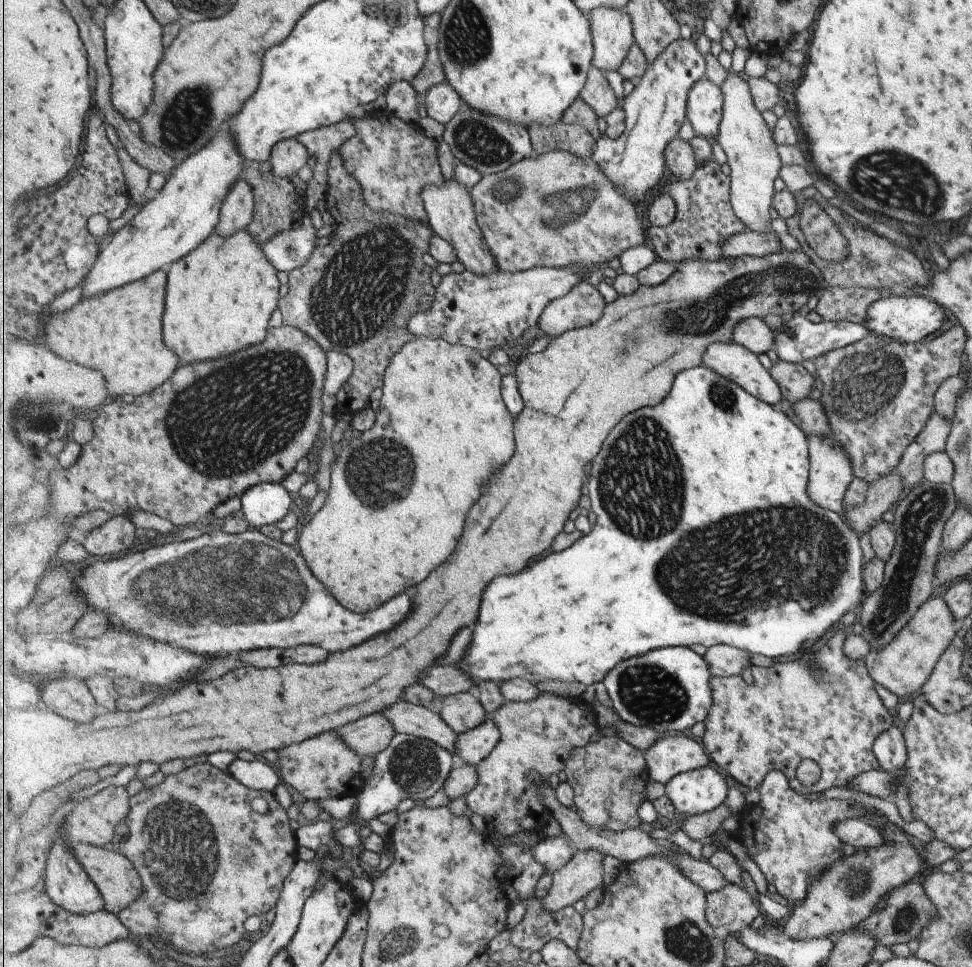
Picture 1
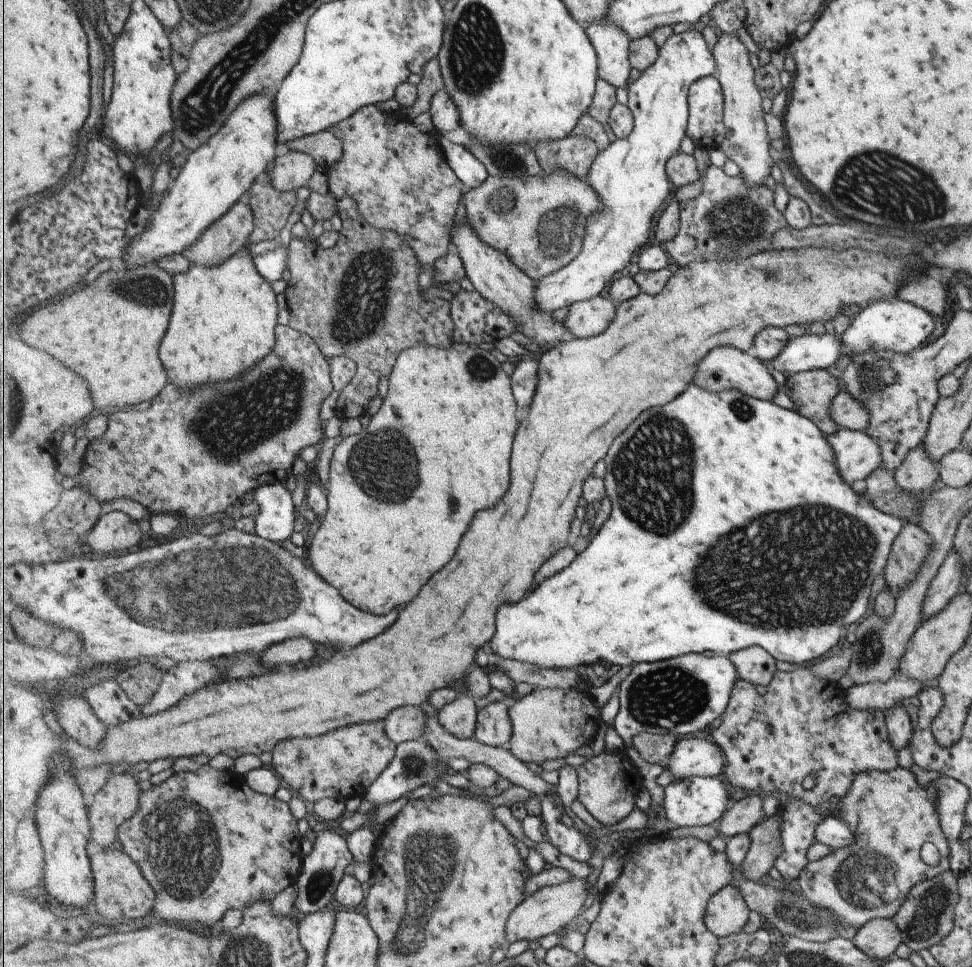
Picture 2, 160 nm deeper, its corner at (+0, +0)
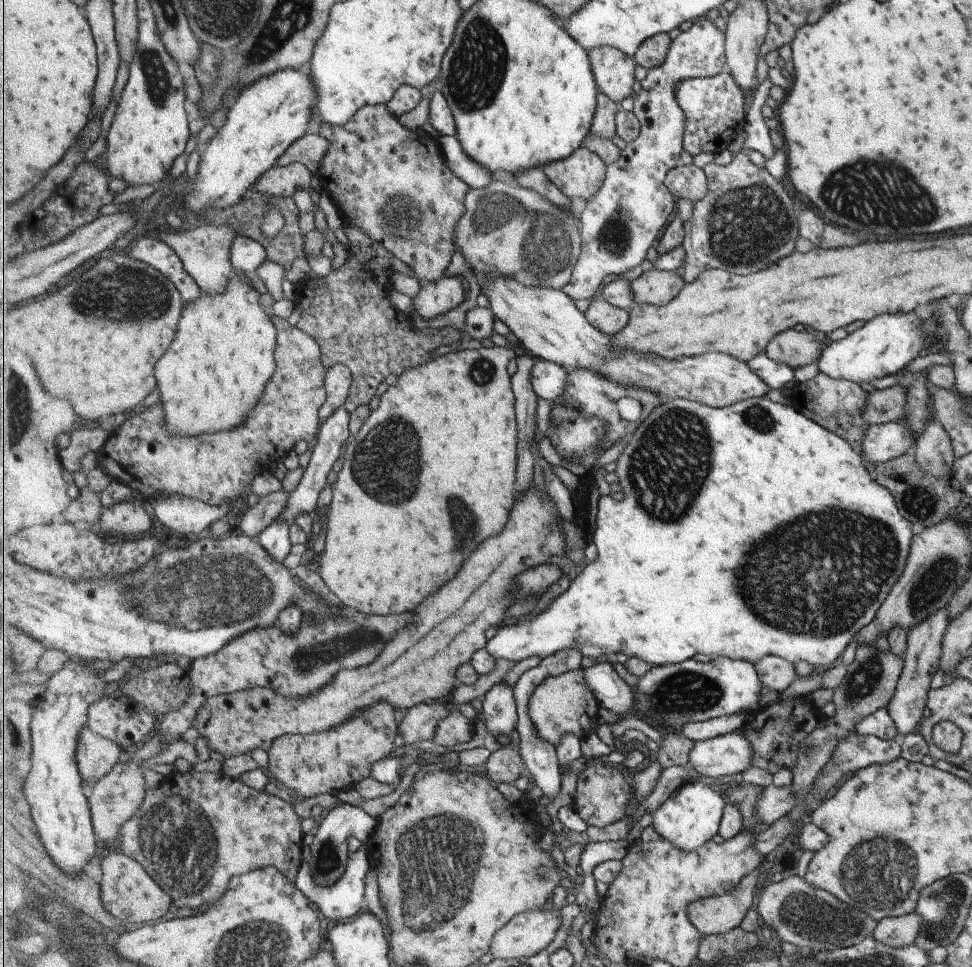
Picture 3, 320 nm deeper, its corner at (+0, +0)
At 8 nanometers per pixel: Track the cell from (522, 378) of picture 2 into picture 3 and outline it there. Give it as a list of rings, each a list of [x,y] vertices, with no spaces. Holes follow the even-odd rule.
[[[539,359],[532,370],[534,391],[539,398],[557,401],[564,396],[571,370],[560,364]]]

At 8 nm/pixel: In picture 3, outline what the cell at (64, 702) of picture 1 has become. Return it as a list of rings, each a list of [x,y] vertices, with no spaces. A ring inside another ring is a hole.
[[[89,726],[80,738],[79,768],[82,779],[97,782],[125,758],[124,750],[115,741],[103,738]]]

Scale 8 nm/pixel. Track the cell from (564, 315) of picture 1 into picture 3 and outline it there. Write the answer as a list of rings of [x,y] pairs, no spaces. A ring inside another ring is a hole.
[[[601,296],[591,302],[585,314],[595,328],[610,337],[614,337],[627,327],[631,316],[630,311],[612,305]]]

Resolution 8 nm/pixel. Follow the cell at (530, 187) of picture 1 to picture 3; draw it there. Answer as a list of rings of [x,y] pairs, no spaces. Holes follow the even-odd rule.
[[[493,181],[489,186],[482,189],[470,189],[469,194],[466,196],[466,211],[461,217],[459,226],[456,228],[456,233],[453,234],[453,242],[455,242],[455,248],[459,251],[464,258],[464,262],[475,274],[476,280],[483,293],[483,287],[485,287],[490,281],[501,279],[502,277],[512,278],[513,281],[520,282],[526,287],[543,287],[563,289],[567,286],[572,279],[575,267],[578,260],[582,255],[582,234],[581,234],[581,222],[579,222],[579,216],[573,213],[568,213],[564,209],[560,209],[557,205],[554,205],[547,197],[542,197],[536,190],[526,189],[521,186],[517,188],[515,184],[509,184],[509,182]]]

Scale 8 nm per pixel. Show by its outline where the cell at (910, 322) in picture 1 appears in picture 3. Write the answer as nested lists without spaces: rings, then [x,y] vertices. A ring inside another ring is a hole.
[[[883,314],[865,322],[863,328],[849,333],[846,338],[831,341],[816,362],[818,372],[832,379],[843,379],[869,387],[871,380],[896,374],[904,369],[917,357],[923,339],[920,320],[913,314]]]

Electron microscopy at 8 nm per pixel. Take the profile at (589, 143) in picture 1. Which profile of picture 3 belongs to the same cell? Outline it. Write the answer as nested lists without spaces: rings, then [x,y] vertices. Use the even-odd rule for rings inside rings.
[[[585,145],[577,149],[569,160],[552,162],[543,169],[581,207],[599,194],[608,174],[608,164]]]

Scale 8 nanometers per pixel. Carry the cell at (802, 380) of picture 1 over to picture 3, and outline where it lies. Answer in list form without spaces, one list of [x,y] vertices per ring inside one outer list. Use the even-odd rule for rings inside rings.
[[[819,373],[812,379],[799,383],[792,392],[794,408],[801,410],[803,417],[811,419],[831,434],[845,442],[861,442],[868,422],[862,417],[862,409],[868,400],[868,389],[843,379],[832,379]]]

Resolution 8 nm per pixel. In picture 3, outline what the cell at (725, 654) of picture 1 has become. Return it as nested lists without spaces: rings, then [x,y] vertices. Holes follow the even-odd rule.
[[[765,655],[755,664],[760,672],[761,680],[764,681],[765,688],[774,689],[777,693],[787,688],[798,677],[795,674],[793,663],[781,657]]]

